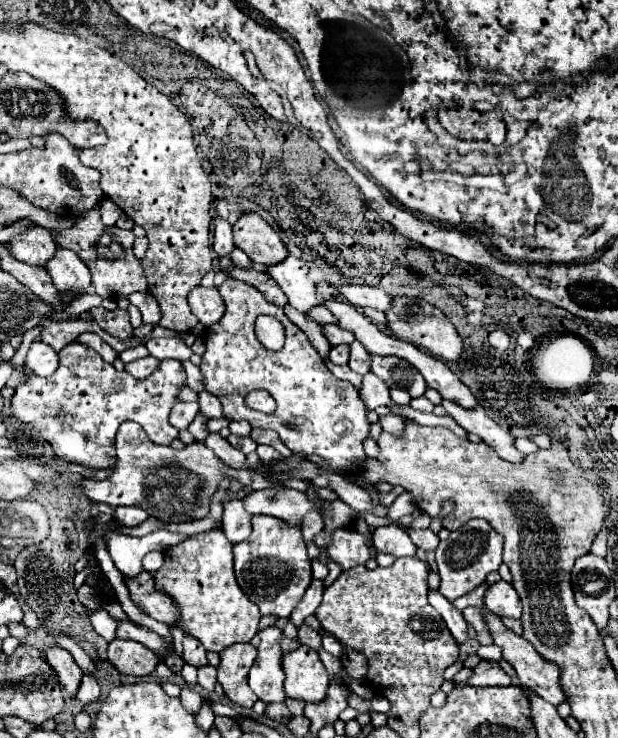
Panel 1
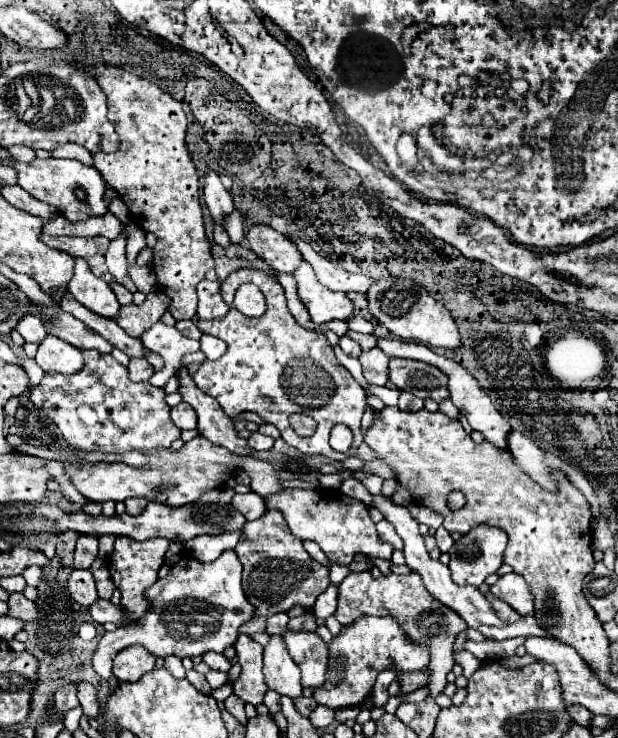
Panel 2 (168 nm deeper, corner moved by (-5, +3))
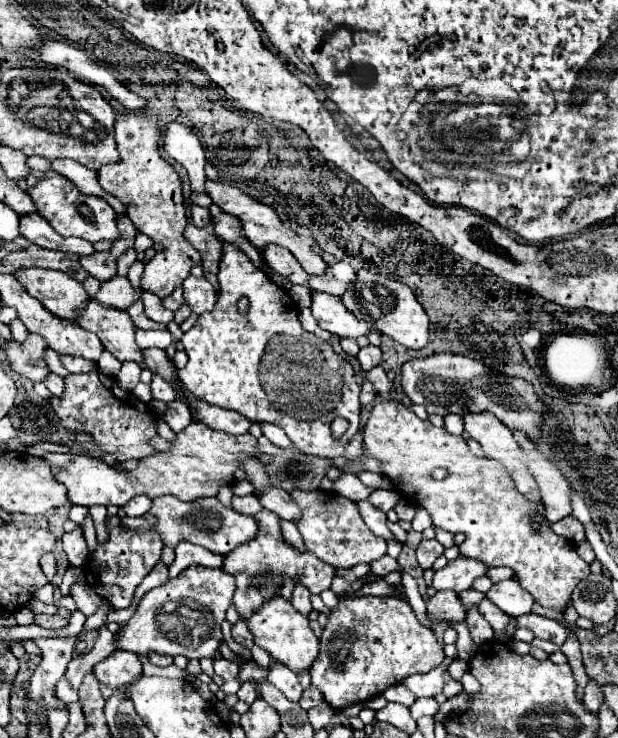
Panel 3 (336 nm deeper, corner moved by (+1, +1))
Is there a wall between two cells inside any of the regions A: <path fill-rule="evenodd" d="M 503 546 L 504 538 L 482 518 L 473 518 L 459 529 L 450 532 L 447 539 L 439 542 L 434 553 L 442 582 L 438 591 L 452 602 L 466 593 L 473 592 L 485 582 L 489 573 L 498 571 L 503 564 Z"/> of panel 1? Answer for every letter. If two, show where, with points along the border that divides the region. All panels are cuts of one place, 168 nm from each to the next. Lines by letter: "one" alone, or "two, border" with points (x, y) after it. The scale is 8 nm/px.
A: one

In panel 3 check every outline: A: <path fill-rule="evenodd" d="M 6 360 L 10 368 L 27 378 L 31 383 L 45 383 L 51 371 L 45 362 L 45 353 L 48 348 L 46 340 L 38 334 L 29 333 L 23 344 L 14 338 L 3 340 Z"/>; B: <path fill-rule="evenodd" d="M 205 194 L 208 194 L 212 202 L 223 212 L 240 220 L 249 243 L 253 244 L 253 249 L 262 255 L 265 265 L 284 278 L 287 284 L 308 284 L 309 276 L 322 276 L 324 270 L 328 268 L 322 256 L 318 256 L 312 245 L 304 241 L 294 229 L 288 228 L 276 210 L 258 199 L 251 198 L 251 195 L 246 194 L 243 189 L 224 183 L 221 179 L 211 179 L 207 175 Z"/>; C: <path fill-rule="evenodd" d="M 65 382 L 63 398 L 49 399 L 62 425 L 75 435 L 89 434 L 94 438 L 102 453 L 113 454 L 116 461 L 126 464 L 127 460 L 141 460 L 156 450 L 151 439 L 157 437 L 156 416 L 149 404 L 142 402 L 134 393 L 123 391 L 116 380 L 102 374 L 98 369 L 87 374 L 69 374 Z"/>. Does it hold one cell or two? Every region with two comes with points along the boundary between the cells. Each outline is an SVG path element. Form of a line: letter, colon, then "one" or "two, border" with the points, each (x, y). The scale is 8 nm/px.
A: one
B: two, border (262, 255), (263, 250), (269, 244), (284, 247), (309, 275)
C: one

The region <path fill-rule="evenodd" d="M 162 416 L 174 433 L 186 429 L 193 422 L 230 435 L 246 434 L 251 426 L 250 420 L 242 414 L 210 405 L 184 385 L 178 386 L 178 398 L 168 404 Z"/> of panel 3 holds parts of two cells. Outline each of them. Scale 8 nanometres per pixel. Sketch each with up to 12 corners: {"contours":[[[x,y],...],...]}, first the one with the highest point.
{"contours":[[[184,385],[178,398],[191,419],[217,433],[248,433],[242,414],[210,405]],[[179,398],[162,414],[174,433],[193,423],[190,409]]]}

